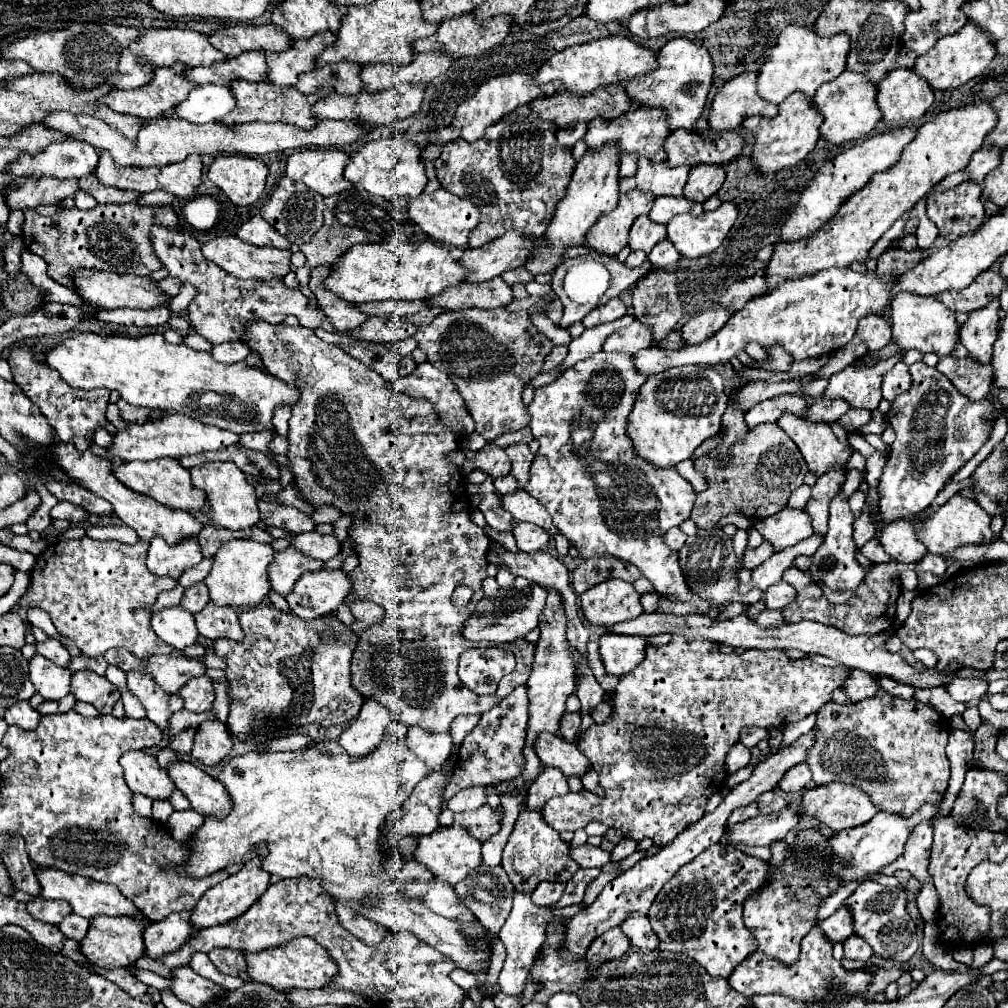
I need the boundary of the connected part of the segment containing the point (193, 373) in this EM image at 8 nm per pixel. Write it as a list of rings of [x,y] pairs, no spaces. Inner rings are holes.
[[[83,332],[45,350],[43,360],[73,388],[117,390],[129,404],[173,410],[235,434],[273,428],[273,408],[279,404],[293,406],[299,398],[295,386],[285,384],[269,372],[249,368],[243,362],[219,364],[207,352],[165,342],[161,334],[129,338]]]

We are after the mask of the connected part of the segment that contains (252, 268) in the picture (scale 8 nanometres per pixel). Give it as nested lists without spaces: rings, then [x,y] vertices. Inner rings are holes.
[[[215,236],[207,244],[201,246],[205,258],[215,262],[225,272],[237,278],[257,278],[257,280],[271,280],[275,276],[285,276],[291,270],[291,250],[275,250],[275,248],[259,248],[241,242],[237,236]]]

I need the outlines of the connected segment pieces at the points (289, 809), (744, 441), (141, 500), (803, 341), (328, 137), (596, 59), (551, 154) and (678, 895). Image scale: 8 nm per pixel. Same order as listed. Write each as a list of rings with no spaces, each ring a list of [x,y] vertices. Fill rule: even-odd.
[[[325,740],[313,746],[311,750],[299,750],[299,752],[273,752],[273,754],[259,754],[259,752],[247,752],[243,756],[231,758],[223,770],[219,772],[217,780],[227,788],[233,808],[223,818],[211,818],[205,816],[203,824],[191,834],[191,838],[185,842],[189,848],[189,854],[183,862],[175,864],[175,872],[187,874],[193,878],[209,876],[217,870],[223,870],[231,864],[245,864],[251,858],[261,860],[261,868],[269,874],[277,874],[281,878],[297,878],[307,874],[309,878],[317,878],[323,888],[339,900],[353,900],[363,896],[377,896],[381,894],[379,906],[375,908],[361,908],[361,912],[383,924],[389,930],[409,930],[453,962],[457,962],[459,968],[467,968],[479,976],[479,982],[485,982],[485,972],[481,968],[483,962],[491,958],[491,942],[475,944],[471,946],[465,936],[459,932],[457,920],[447,920],[443,916],[433,914],[423,902],[419,900],[407,900],[397,896],[397,892],[403,888],[407,880],[429,880],[433,874],[423,868],[419,862],[403,862],[399,856],[395,856],[391,862],[383,862],[383,852],[379,848],[379,826],[387,818],[389,812],[403,806],[403,802],[409,798],[411,790],[417,782],[421,782],[427,776],[425,764],[407,750],[405,742],[387,740],[377,746],[371,754],[363,758],[349,756],[337,740]],[[259,844],[267,844],[267,856],[259,856]]]
[[[759,424],[751,428],[745,438],[739,438],[739,442],[731,446],[731,462],[727,462],[727,466],[719,466],[719,458],[701,456],[695,460],[695,470],[707,480],[707,488],[697,494],[691,512],[691,520],[699,528],[715,528],[719,520],[729,514],[765,518],[779,512],[809,472],[799,448],[777,424]]]
[[[57,444],[53,446],[51,450],[51,458],[55,460],[57,466],[61,466],[71,478],[79,480],[87,490],[91,490],[93,494],[97,494],[99,498],[105,498],[113,504],[113,510],[115,514],[127,524],[131,526],[141,540],[151,540],[155,536],[161,536],[165,538],[165,542],[169,546],[175,546],[187,538],[197,538],[199,532],[203,530],[203,524],[189,512],[185,510],[175,510],[175,508],[169,508],[169,506],[163,506],[159,502],[155,502],[151,496],[145,496],[145,494],[137,494],[133,492],[131,488],[127,488],[125,484],[121,484],[115,476],[113,476],[113,470],[111,470],[111,462],[105,460],[105,458],[99,458],[91,452],[83,452],[79,454],[79,450],[75,450],[75,446],[71,444]]]
[[[827,268],[819,270],[819,274],[807,274],[807,278],[789,278],[783,280],[775,290],[769,290],[761,296],[755,296],[745,302],[743,310],[735,312],[727,324],[715,332],[707,342],[701,342],[701,346],[683,346],[679,350],[667,350],[667,348],[647,348],[639,350],[635,354],[635,366],[641,374],[653,376],[659,374],[671,366],[685,366],[685,364],[697,364],[697,366],[709,366],[709,364],[721,364],[729,362],[731,358],[737,356],[737,352],[745,350],[747,342],[759,342],[763,348],[771,346],[783,346],[791,354],[793,360],[805,360],[805,358],[817,358],[817,356],[827,356],[843,348],[853,336],[855,328],[861,316],[865,314],[881,314],[891,298],[891,290],[899,278],[893,274],[881,276],[879,272],[855,272],[851,268]]]
[[[51,112],[47,118],[43,118],[43,126],[57,130],[67,136],[75,136],[79,140],[87,140],[93,144],[97,150],[107,150],[113,160],[119,166],[165,166],[173,162],[183,162],[191,154],[243,154],[243,156],[261,156],[261,154],[271,154],[279,150],[291,150],[291,148],[301,148],[301,146],[317,146],[317,148],[329,148],[329,146],[343,146],[351,144],[359,138],[365,136],[365,128],[355,124],[355,122],[345,122],[345,120],[321,120],[313,130],[303,130],[291,124],[259,124],[259,122],[247,122],[247,124],[221,124],[221,122],[211,122],[211,124],[191,124],[187,120],[179,118],[149,118],[143,120],[139,134],[135,140],[125,138],[121,132],[115,128],[107,126],[103,120],[97,120],[87,114],[67,114],[67,112]]]
[[[607,36],[607,38],[597,38],[587,44],[579,46],[569,46],[563,52],[553,54],[533,76],[537,84],[553,82],[559,80],[563,82],[565,90],[571,94],[591,94],[601,86],[611,86],[611,84],[623,84],[629,82],[635,76],[643,76],[651,70],[657,68],[655,62],[655,52],[639,46],[627,36]]]
[[[521,106],[487,128],[479,142],[467,144],[463,138],[457,138],[443,146],[443,152],[435,162],[441,186],[459,198],[475,202],[481,210],[479,226],[469,240],[471,248],[483,246],[497,236],[503,236],[507,230],[521,230],[533,242],[545,234],[575,166],[571,150],[557,144],[555,130],[555,124],[543,122],[529,106]]]
[[[709,846],[667,882],[651,910],[649,920],[659,934],[659,948],[683,952],[699,962],[709,974],[729,978],[733,968],[757,950],[755,936],[743,926],[743,902],[767,882],[769,862],[741,850]]]

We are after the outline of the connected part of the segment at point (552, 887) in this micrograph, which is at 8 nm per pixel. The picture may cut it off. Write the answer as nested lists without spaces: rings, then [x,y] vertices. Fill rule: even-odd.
[[[539,882],[539,886],[531,892],[531,898],[537,906],[551,906],[561,898],[563,890],[563,882]]]

